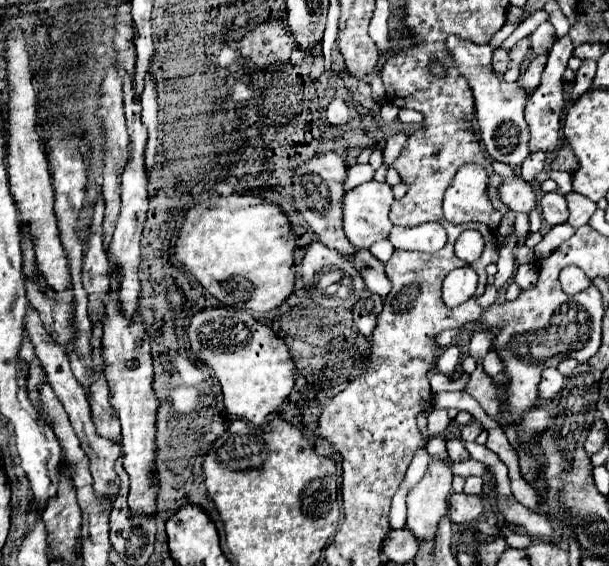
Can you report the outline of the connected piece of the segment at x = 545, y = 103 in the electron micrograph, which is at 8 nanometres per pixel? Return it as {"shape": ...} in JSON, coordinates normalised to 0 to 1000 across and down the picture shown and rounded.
{"shape":[[[934,64],[915,67],[905,92],[901,92],[901,110],[895,117],[888,152],[872,166],[865,191],[862,191],[862,212],[872,226],[872,269],[908,269],[921,254],[921,198],[924,198],[924,127],[931,120],[931,106],[938,102],[941,78]]]}

